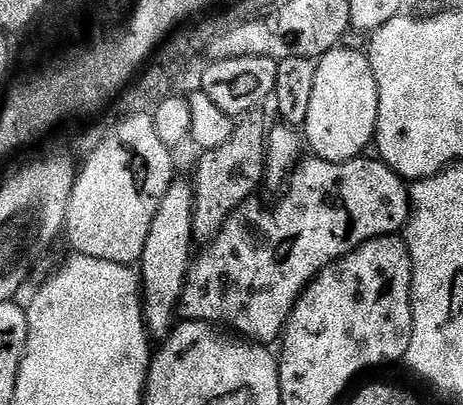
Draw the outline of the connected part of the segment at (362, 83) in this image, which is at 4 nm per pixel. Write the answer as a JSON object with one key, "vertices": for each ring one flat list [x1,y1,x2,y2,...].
{"vertices":[[340,45,317,60,317,77,313,81,313,97,309,100,309,113,305,124,305,143,308,148,311,146,310,154,330,163,347,163,351,159,360,158,366,152,363,150,372,146,379,116,379,90,371,60,364,52,362,55,359,51,346,51,345,48,346,46]]}

